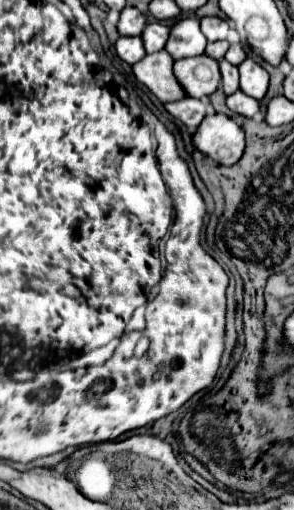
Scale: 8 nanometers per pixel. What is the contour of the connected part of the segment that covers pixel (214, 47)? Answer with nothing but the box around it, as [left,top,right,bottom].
[205,40,229,60]

